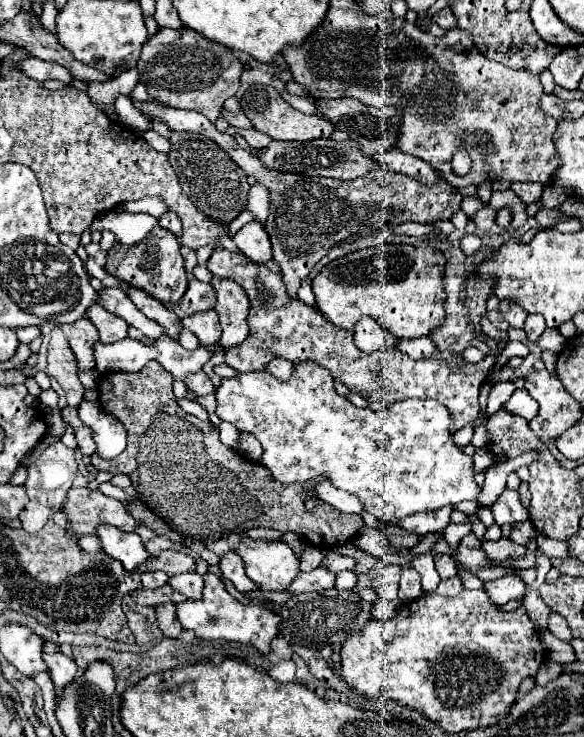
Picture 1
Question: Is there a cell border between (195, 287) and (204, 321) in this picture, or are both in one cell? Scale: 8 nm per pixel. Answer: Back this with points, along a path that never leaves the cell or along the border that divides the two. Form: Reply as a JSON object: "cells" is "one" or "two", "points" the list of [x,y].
{"cells":"two","points":[[180,319],[186,318],[188,315],[191,314],[196,314],[202,311],[215,309]]}

